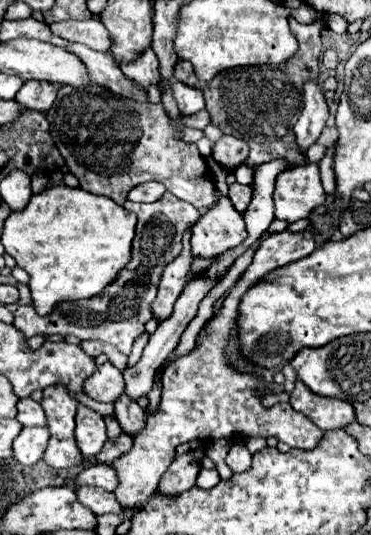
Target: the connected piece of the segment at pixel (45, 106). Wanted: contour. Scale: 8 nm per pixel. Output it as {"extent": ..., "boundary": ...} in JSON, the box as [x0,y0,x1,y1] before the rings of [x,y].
{"extent":[16,81,58,113],"boundary":[[[26,81],[16,93],[16,101],[26,109],[46,113],[56,99],[56,91],[58,87],[48,81]]]}

